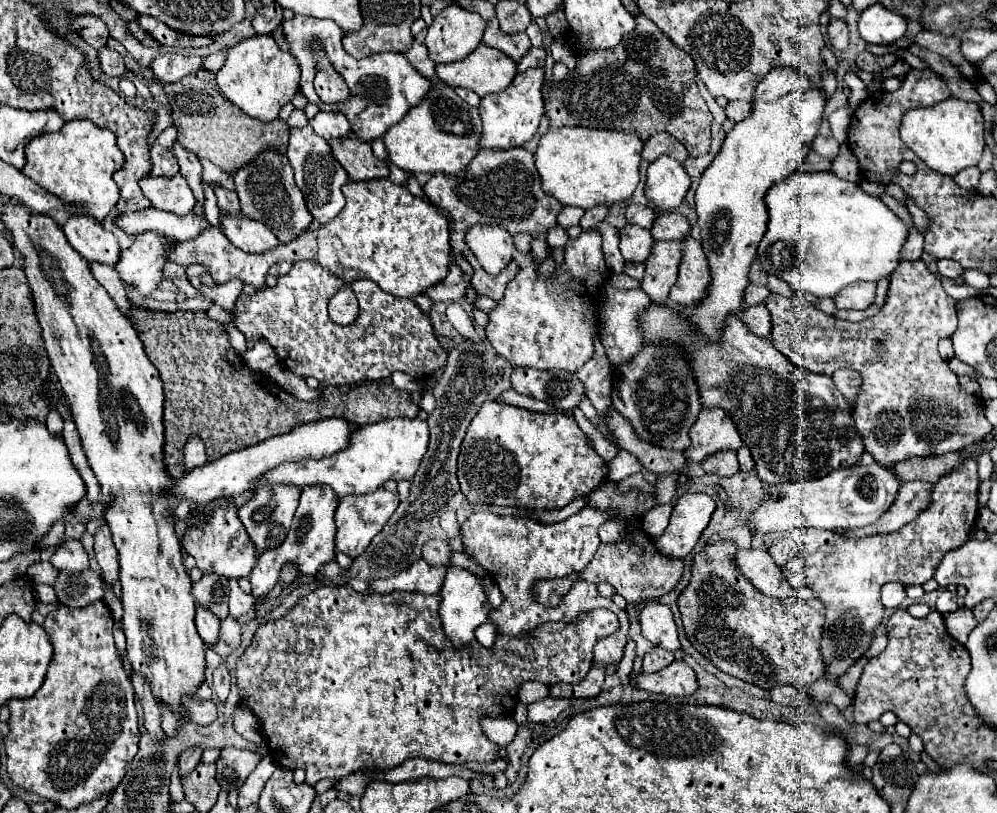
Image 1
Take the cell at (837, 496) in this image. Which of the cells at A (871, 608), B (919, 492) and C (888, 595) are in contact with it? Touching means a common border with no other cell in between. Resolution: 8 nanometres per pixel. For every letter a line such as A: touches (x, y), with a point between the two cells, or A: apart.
A: touches (832, 531)
B: touches (887, 510)
C: apart

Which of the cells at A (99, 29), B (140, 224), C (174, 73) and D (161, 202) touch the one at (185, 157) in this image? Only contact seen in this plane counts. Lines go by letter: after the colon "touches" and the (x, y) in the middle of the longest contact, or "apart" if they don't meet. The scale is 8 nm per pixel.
A: apart
B: touches (197, 215)
C: apart
D: touches (191, 190)

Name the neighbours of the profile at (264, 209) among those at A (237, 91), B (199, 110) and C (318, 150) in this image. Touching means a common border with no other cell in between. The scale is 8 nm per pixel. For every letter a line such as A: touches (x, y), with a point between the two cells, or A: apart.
A: apart
B: touches (258, 155)
C: touches (298, 187)

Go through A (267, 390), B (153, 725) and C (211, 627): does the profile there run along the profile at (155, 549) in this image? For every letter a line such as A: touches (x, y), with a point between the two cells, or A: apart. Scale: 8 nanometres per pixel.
A: touches (162, 392)
B: touches (147, 685)
C: touches (197, 630)

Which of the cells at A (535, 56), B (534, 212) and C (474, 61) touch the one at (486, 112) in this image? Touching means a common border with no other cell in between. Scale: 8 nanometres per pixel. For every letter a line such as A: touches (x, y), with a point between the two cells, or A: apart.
A: touches (530, 68)
B: touches (501, 150)
C: touches (500, 91)

